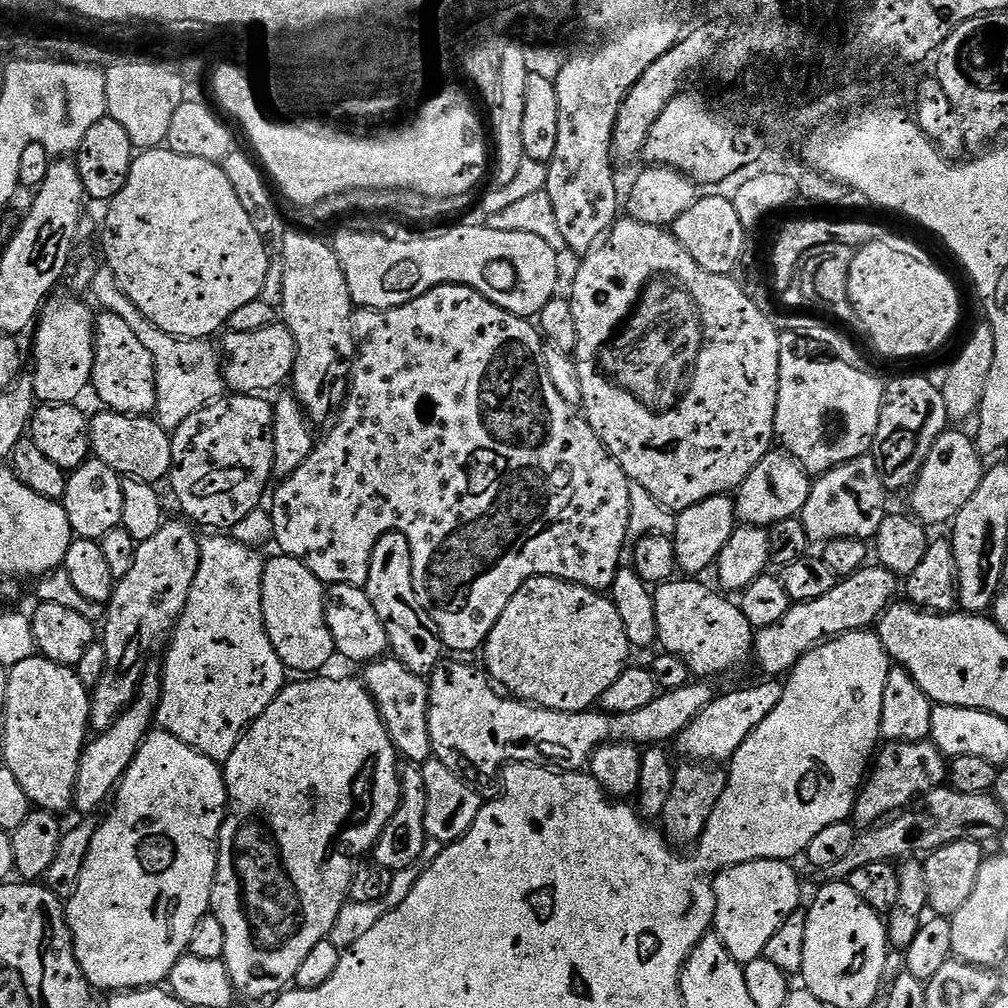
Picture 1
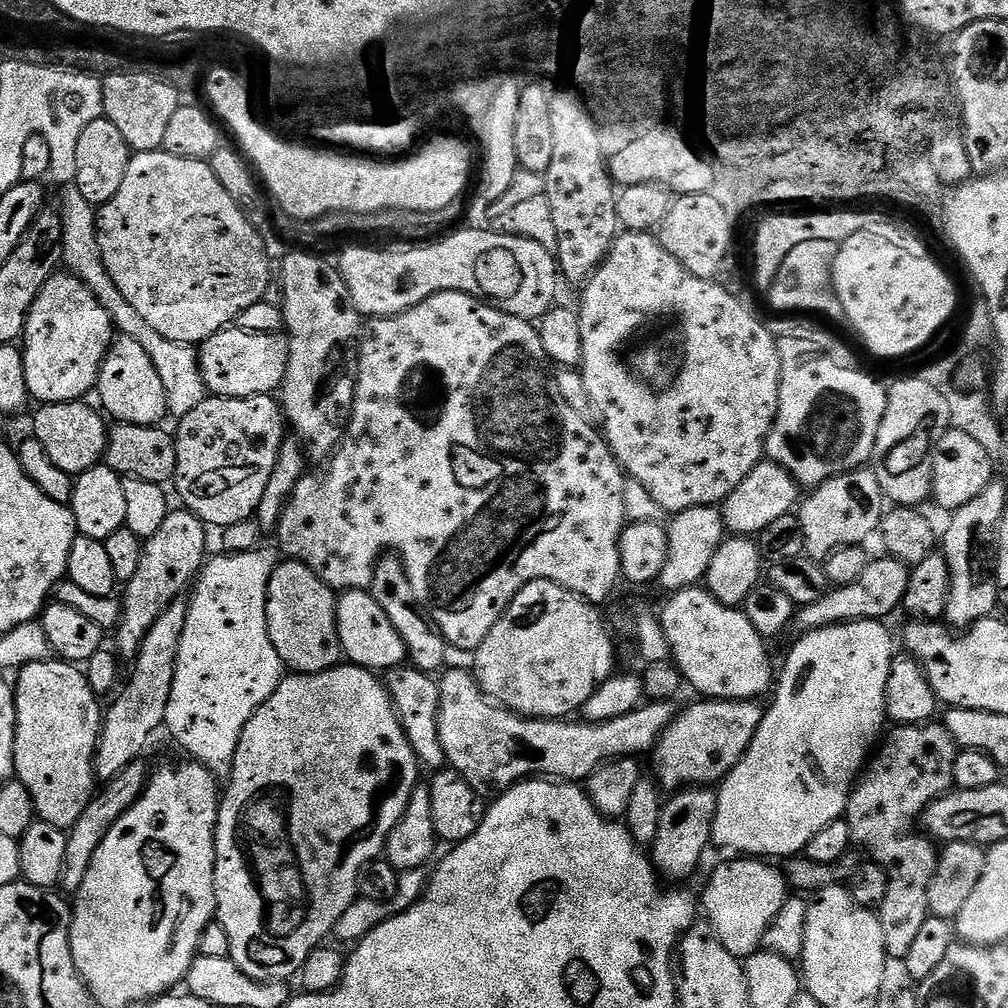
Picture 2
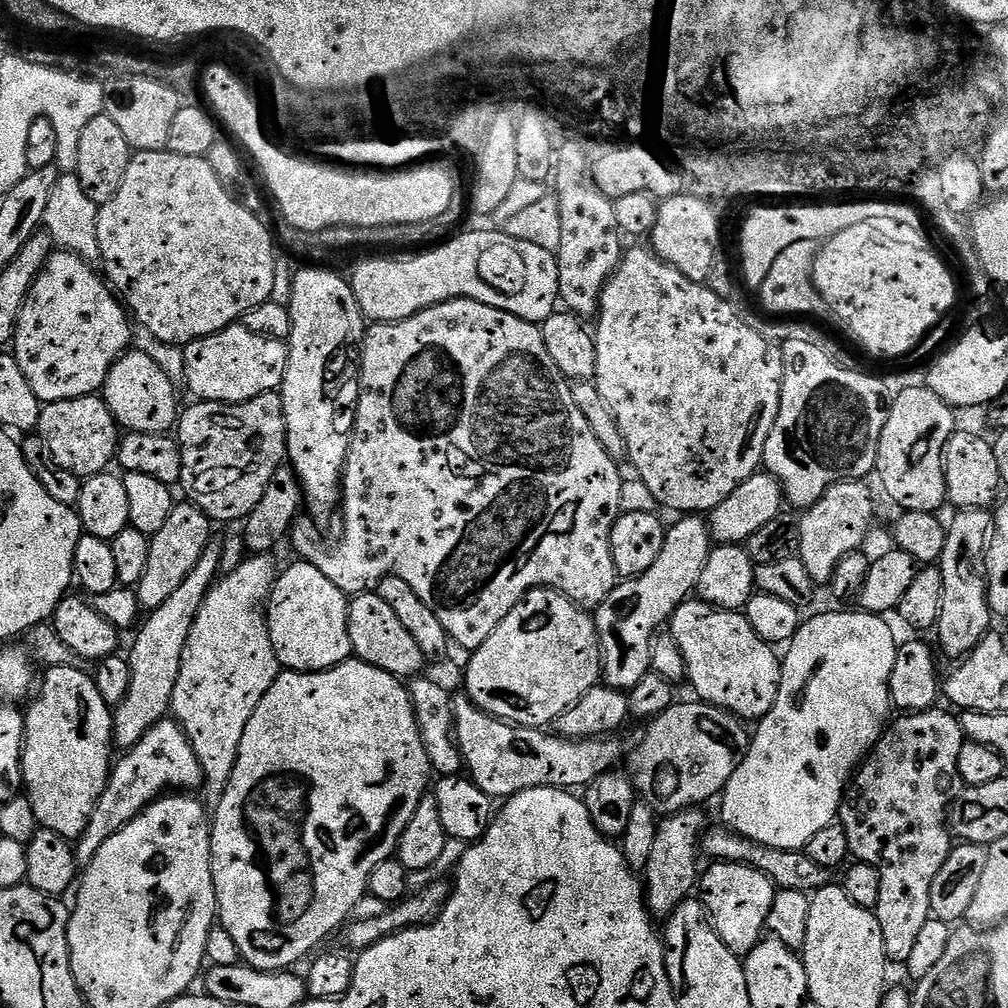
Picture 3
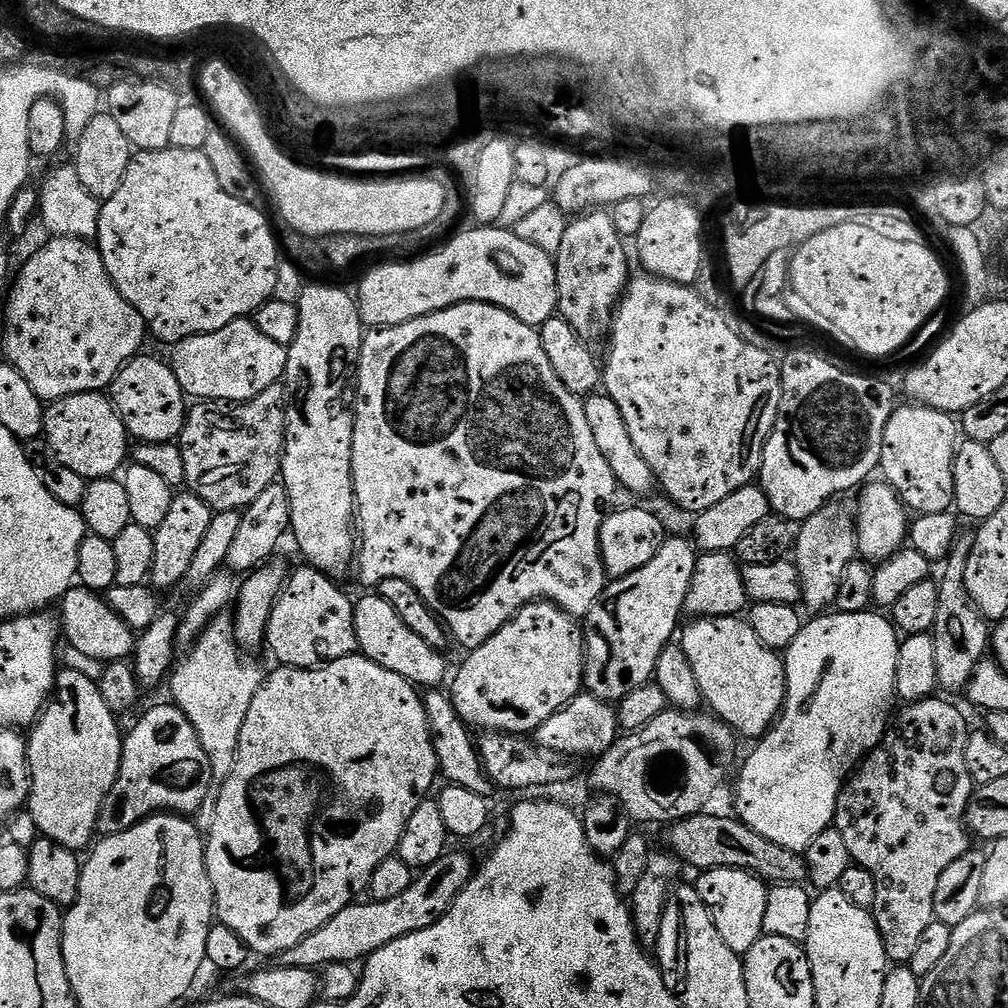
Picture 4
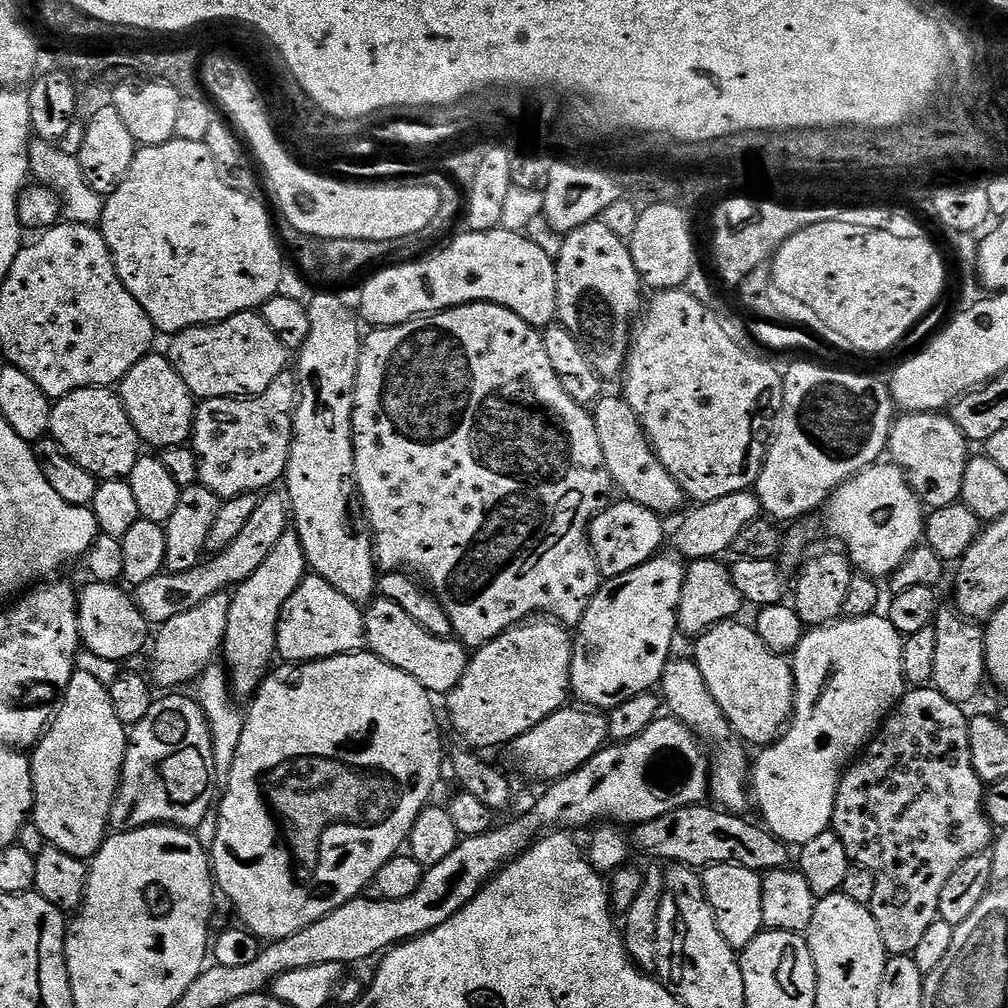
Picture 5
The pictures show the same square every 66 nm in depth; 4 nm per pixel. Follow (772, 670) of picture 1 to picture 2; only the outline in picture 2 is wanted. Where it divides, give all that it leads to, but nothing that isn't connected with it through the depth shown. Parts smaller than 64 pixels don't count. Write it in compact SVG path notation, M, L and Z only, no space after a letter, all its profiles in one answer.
M880 554L880 557L869 559L865 572L860 575L858 582L850 582L850 586L832 588L818 602L805 604L797 611L794 621L795 627L800 627L801 633L812 632L816 628L828 628L831 624L849 624L852 620L879 620L883 621L892 611L899 609L906 598L906 586L910 586L910 568L901 560L893 556Z

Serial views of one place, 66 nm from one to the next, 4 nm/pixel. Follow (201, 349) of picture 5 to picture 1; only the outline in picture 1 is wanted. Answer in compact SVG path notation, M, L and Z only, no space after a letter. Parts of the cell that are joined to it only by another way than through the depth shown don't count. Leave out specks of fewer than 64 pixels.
M283 322L266 326L266 330L250 330L250 334L229 331L222 344L222 367L225 385L236 394L268 394L271 388L287 381L294 370L296 343L294 334Z

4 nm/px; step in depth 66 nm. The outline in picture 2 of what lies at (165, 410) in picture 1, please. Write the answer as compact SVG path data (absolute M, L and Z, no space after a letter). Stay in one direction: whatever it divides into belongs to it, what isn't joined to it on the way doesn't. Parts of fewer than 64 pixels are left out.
M69 186L64 192L64 201L58 205L60 221L62 222L62 264L92 291L98 302L110 314L115 331L121 336L134 338L146 354L150 354L150 362L154 362L154 370L162 377L162 386L166 390L166 406L168 416L179 418L190 414L194 406L198 406L206 398L204 379L200 373L200 358L197 349L190 344L170 342L153 330L149 324L138 315L138 310L126 302L126 297L118 286L114 286L114 278L110 278L110 270L106 270L106 262L102 262L102 250L98 250L98 230L96 229L97 209L86 198L82 198L80 189Z

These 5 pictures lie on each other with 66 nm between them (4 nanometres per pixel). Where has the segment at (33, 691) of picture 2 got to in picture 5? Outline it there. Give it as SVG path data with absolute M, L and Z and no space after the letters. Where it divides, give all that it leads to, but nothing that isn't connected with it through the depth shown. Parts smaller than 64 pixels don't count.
M79 670L73 672L70 686L64 691L51 724L30 752L34 782L34 810L30 820L38 826L38 830L42 830L45 841L51 847L66 850L66 854L83 861L99 852L110 832L108 819L120 785L129 735L125 724L118 722L114 706L110 706L106 685L91 674Z

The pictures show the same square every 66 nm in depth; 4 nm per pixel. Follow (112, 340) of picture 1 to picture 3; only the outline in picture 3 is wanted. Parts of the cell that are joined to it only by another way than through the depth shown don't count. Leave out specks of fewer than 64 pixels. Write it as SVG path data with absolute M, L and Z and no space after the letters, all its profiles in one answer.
M129 350L114 362L102 389L102 399L125 433L168 434L175 429L182 411L182 404L176 401L176 388L154 358Z

